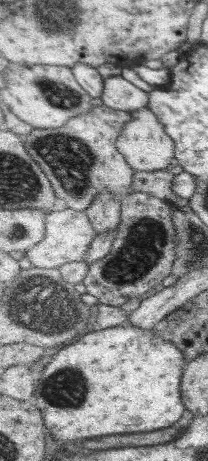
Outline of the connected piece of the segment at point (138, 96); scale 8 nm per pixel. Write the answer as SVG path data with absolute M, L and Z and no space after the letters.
M115 75L105 79L105 90L101 100L103 105L112 109L132 114L140 111L149 104L150 93L140 90L132 82L128 82L121 75Z

